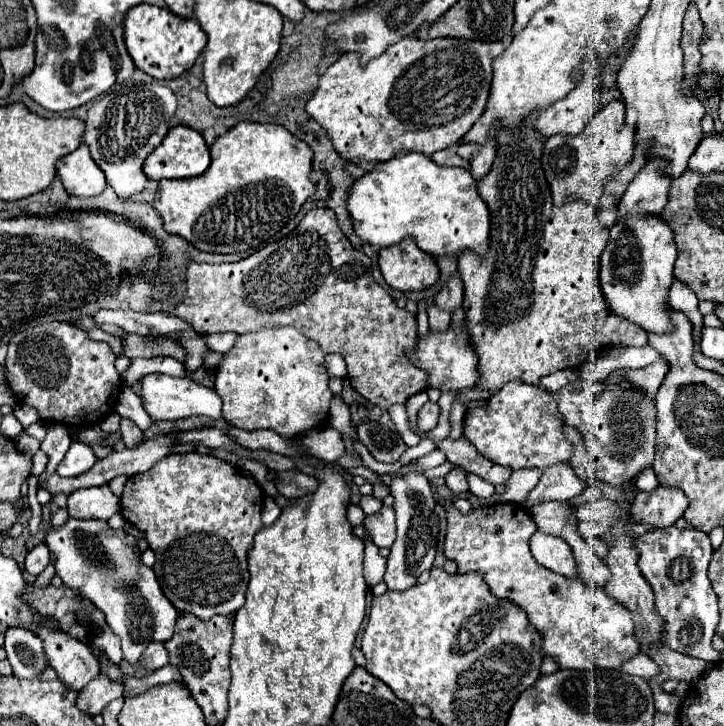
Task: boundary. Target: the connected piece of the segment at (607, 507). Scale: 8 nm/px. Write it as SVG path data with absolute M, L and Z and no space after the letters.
M599 499L585 503L575 509L575 517L579 521L579 535L581 537L595 537L607 533L607 527L619 519L619 511L615 511L613 501Z

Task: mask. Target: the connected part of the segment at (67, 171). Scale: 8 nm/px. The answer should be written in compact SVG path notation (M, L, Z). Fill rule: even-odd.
M81 143L81 147L77 147L73 153L63 155L55 167L69 195L95 197L105 189L105 175L91 159L89 147L85 143Z

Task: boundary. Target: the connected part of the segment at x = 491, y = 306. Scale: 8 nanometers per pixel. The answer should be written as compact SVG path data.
M527 121L521 127L497 131L499 155L489 175L477 183L479 195L485 199L491 213L489 253L479 257L473 255L473 251L463 251L457 267L465 285L463 307L467 313L467 327L479 355L479 389L499 391L513 379L539 385L541 377L559 369L583 367L613 343L629 347L647 345L647 333L627 319L613 317L603 301L599 285L599 259L603 247L607 245L609 229L595 223L595 211L583 201L573 203L573 199L569 199L563 207L553 205L541 167L543 143L539 141L539 135L531 131L531 125L533 123Z

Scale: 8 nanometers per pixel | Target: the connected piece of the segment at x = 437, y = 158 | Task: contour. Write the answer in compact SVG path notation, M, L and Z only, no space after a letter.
M449 147L447 151L439 151L439 153L431 155L431 159L433 159L437 165L447 165L447 167L463 167L463 169L469 169L469 163L467 163L465 159L461 159L453 147Z

